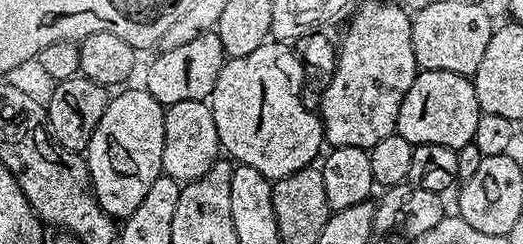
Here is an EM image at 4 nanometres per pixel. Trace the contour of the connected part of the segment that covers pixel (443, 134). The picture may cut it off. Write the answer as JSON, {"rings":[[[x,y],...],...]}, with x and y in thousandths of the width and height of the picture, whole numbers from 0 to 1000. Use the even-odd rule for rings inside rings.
{"rings":[[[815,283],[797,295],[784,373],[776,373],[776,406],[769,406],[769,439],[761,439],[755,545],[769,553],[769,570],[776,570],[790,602],[815,586],[837,586],[837,602],[876,615],[904,582],[902,557],[906,537],[914,537],[914,488],[920,471],[908,344],[889,303]]]}

